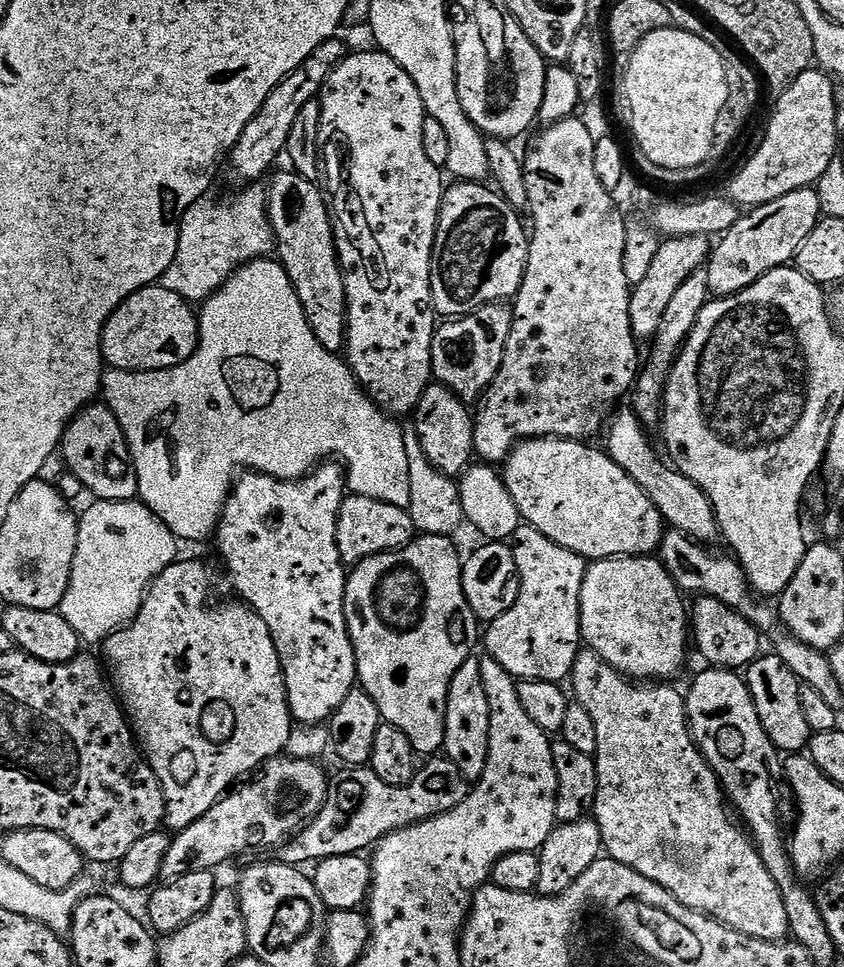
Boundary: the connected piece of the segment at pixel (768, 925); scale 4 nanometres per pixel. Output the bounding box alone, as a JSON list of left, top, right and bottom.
[570,650,790,941]

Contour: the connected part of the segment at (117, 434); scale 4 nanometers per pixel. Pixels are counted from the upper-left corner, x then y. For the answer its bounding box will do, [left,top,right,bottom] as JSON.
[62,402,138,500]

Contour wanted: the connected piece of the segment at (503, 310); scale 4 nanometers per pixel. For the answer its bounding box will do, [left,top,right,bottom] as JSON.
[432,302,512,401]

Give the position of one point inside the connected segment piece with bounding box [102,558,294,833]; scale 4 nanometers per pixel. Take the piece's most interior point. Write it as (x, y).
(201, 684)

